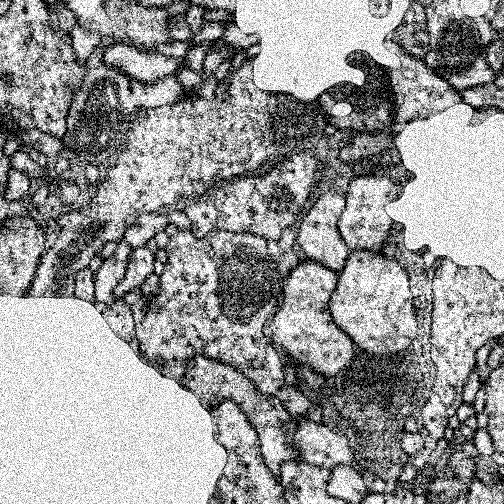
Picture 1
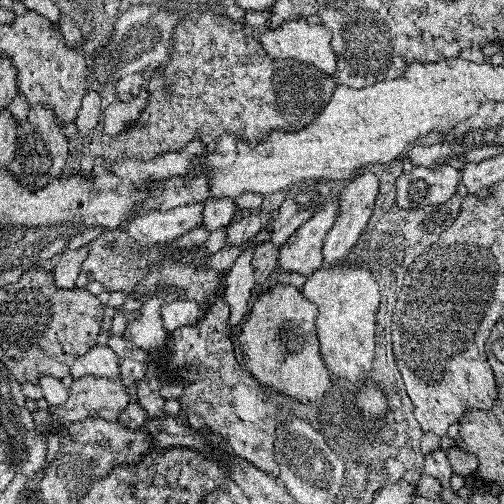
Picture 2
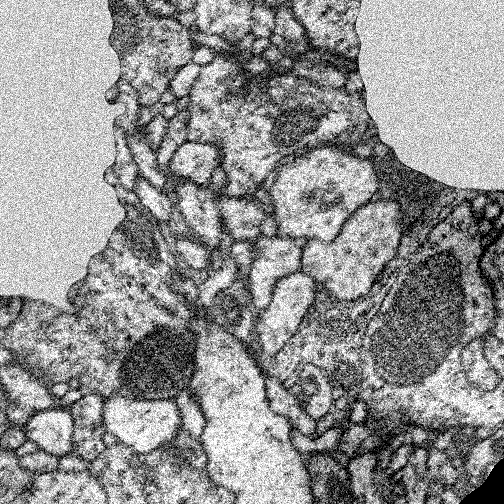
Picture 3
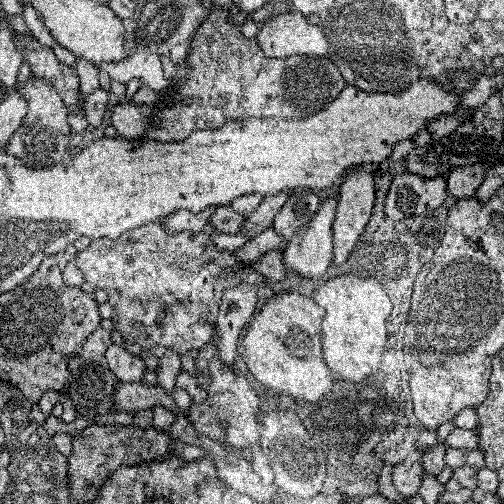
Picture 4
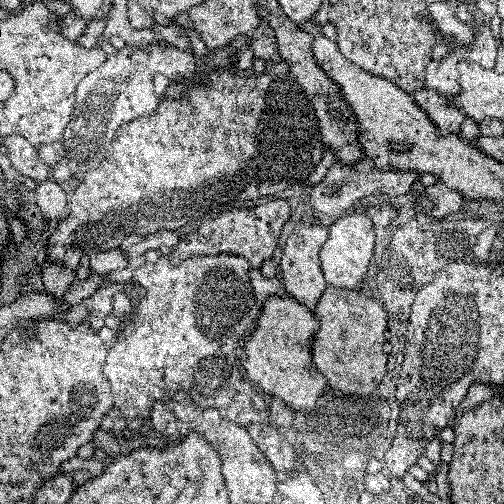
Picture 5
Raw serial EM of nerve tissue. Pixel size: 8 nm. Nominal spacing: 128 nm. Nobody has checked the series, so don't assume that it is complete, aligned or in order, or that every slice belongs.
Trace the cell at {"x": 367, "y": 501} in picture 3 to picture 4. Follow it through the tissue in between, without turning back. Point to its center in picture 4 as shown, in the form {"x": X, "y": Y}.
{"x": 463, "y": 183}

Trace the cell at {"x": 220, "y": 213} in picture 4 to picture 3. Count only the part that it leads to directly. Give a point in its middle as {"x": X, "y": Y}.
{"x": 159, "y": 204}

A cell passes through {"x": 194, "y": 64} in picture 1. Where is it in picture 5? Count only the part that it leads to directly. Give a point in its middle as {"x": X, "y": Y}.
{"x": 200, "y": 47}

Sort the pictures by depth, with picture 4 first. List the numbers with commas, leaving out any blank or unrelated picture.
4, 2, 3, 5, 1

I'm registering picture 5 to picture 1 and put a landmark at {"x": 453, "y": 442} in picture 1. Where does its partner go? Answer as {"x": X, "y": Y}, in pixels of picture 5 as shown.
{"x": 413, "y": 485}

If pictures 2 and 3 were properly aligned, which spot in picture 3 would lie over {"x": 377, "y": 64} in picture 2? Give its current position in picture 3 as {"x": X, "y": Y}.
{"x": 194, "y": 453}

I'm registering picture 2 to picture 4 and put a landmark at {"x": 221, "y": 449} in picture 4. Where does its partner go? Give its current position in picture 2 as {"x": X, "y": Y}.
{"x": 224, "y": 450}

